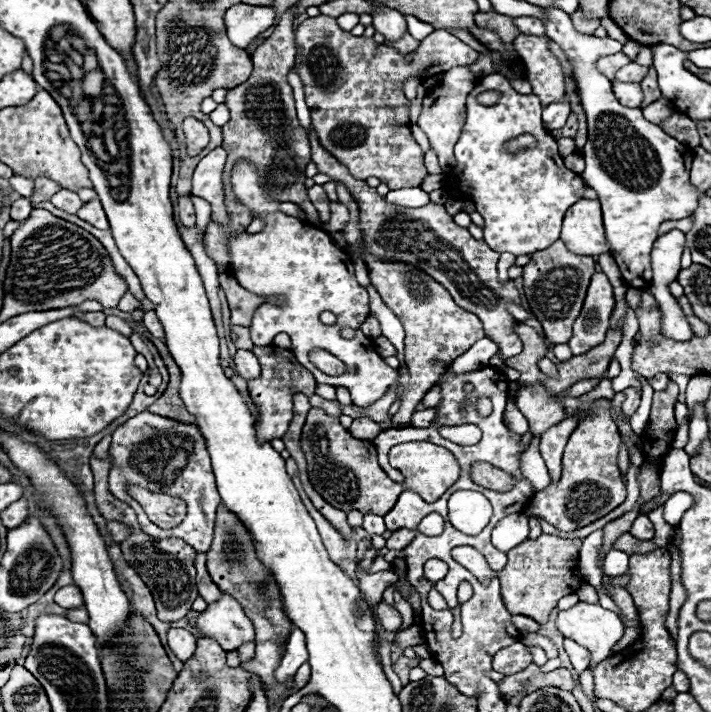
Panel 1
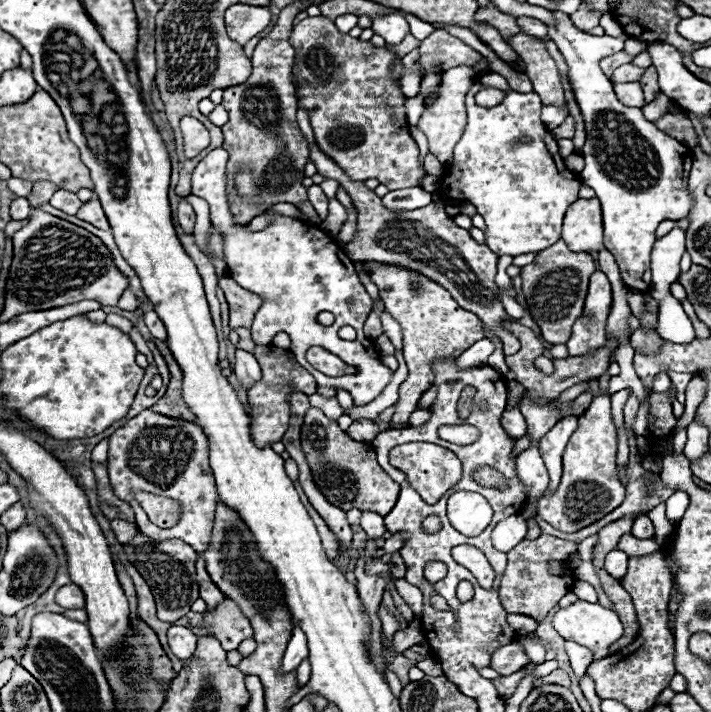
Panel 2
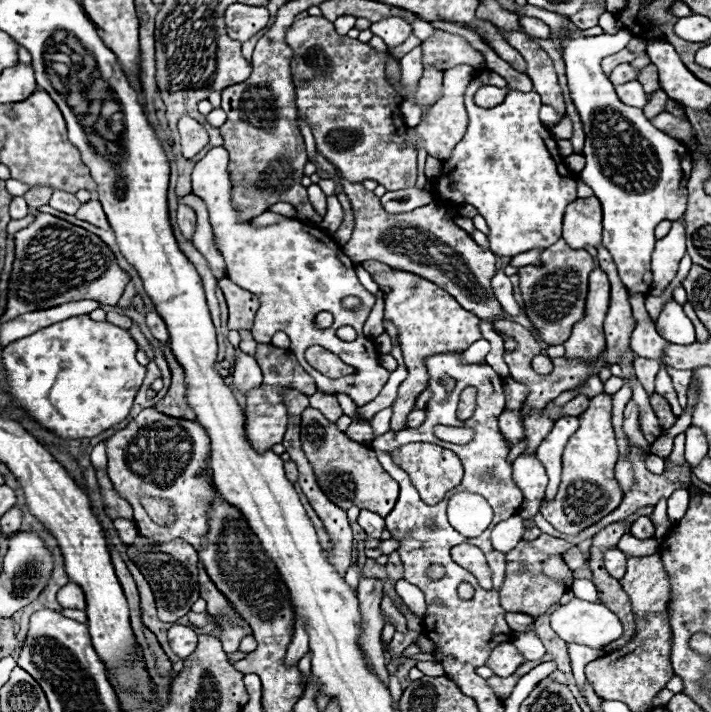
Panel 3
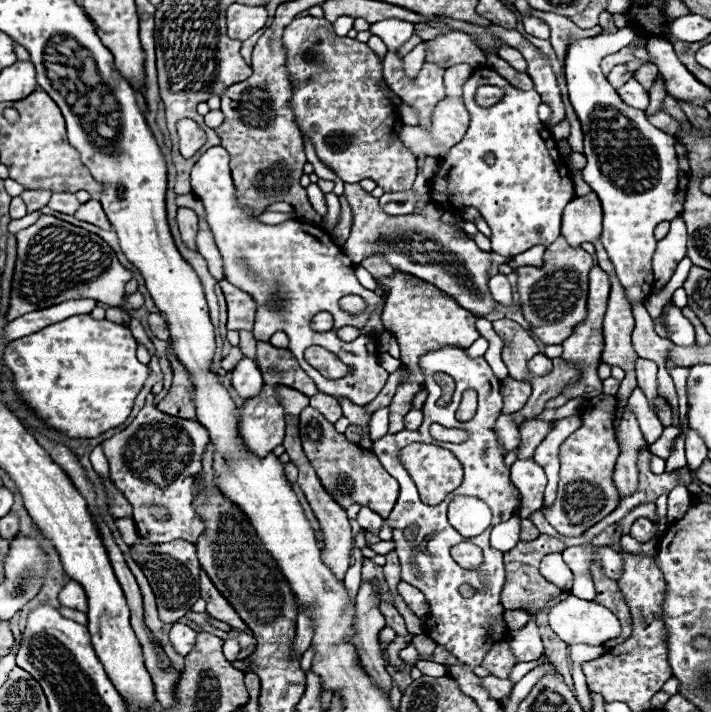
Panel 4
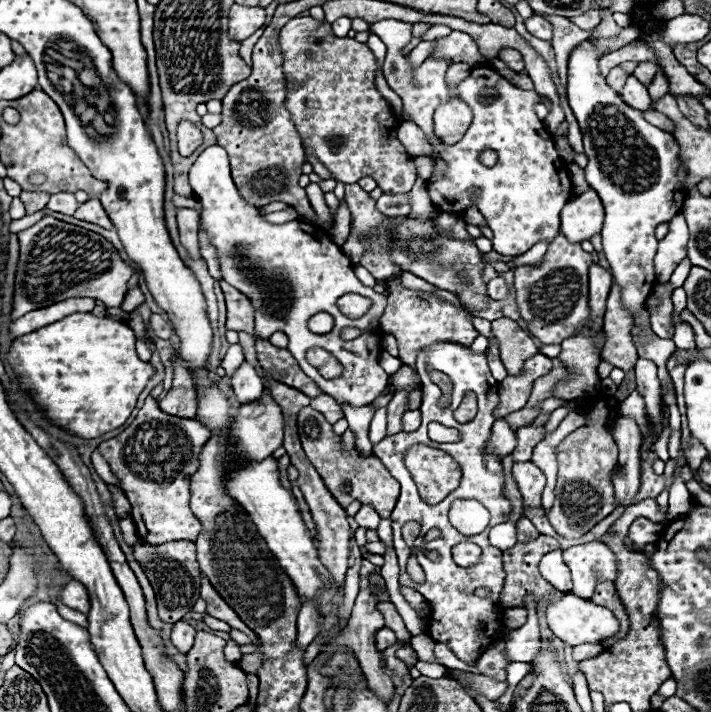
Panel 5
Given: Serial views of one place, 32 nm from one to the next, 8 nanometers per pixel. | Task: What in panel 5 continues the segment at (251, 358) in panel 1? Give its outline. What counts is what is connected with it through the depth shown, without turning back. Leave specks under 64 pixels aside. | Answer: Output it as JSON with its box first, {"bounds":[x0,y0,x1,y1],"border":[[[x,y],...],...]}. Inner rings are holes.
{"bounds":[232,362,264,404],"border":[[[242,362],[242,366],[236,370],[236,376],[232,378],[232,388],[234,388],[236,400],[240,404],[258,402],[264,392],[264,386],[262,386],[258,374],[254,372],[254,368],[248,362]]]}

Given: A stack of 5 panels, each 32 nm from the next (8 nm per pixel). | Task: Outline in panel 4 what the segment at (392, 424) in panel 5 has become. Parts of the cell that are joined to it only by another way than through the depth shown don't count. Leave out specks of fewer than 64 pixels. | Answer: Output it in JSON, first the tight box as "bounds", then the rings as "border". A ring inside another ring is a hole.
{"bounds":[378,272,480,434],"border":[[[404,272],[378,278],[378,284],[382,286],[384,296],[386,296],[386,306],[382,312],[384,330],[392,332],[396,336],[396,340],[400,344],[402,364],[410,370],[410,380],[396,390],[392,404],[388,406],[390,408],[388,434],[396,434],[404,428],[404,412],[410,410],[412,396],[416,392],[420,392],[422,384],[424,384],[424,376],[418,368],[418,356],[428,350],[442,348],[444,344],[460,344],[460,348],[468,348],[476,338],[480,338],[480,332],[474,326],[476,316],[472,312],[460,308],[452,298],[442,296],[442,290],[436,290],[430,284],[412,286],[412,284],[408,284]]]}

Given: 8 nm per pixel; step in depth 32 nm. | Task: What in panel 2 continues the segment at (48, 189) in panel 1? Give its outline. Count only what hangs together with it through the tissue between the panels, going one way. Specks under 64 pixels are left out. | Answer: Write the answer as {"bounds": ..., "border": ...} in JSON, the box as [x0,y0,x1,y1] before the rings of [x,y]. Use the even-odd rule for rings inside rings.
{"bounds":[26,182,58,208],"border":[[[36,182],[32,192],[26,196],[26,200],[30,202],[32,208],[38,208],[40,204],[46,204],[50,198],[52,198],[52,192],[56,192],[58,188],[54,184],[48,184],[48,182]]]}

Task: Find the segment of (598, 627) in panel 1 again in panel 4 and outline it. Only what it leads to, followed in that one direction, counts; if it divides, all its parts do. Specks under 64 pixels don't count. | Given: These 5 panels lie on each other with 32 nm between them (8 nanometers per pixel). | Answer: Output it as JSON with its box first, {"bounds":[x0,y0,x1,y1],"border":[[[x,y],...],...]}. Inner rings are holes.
{"bounds":[548,596,620,646],"border":[[[568,596],[566,600],[556,602],[548,610],[548,622],[550,622],[550,628],[554,630],[554,634],[560,640],[564,640],[566,644],[602,646],[604,642],[608,642],[610,638],[616,638],[620,634],[620,622],[608,608],[604,608],[596,602],[590,602],[590,600],[576,598],[576,596]]]}

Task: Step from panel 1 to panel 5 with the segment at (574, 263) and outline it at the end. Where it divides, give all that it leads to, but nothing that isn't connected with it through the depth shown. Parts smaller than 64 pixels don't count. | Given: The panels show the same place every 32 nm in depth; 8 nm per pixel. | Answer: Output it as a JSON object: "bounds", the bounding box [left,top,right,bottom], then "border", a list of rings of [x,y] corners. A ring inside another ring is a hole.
{"bounds":[514,232,592,344],"border":[[[560,232],[548,246],[540,264],[526,264],[514,268],[516,306],[522,320],[528,324],[532,336],[542,344],[560,344],[562,340],[576,336],[590,320],[588,306],[588,266],[592,254],[584,252],[580,244],[572,244]]]}

